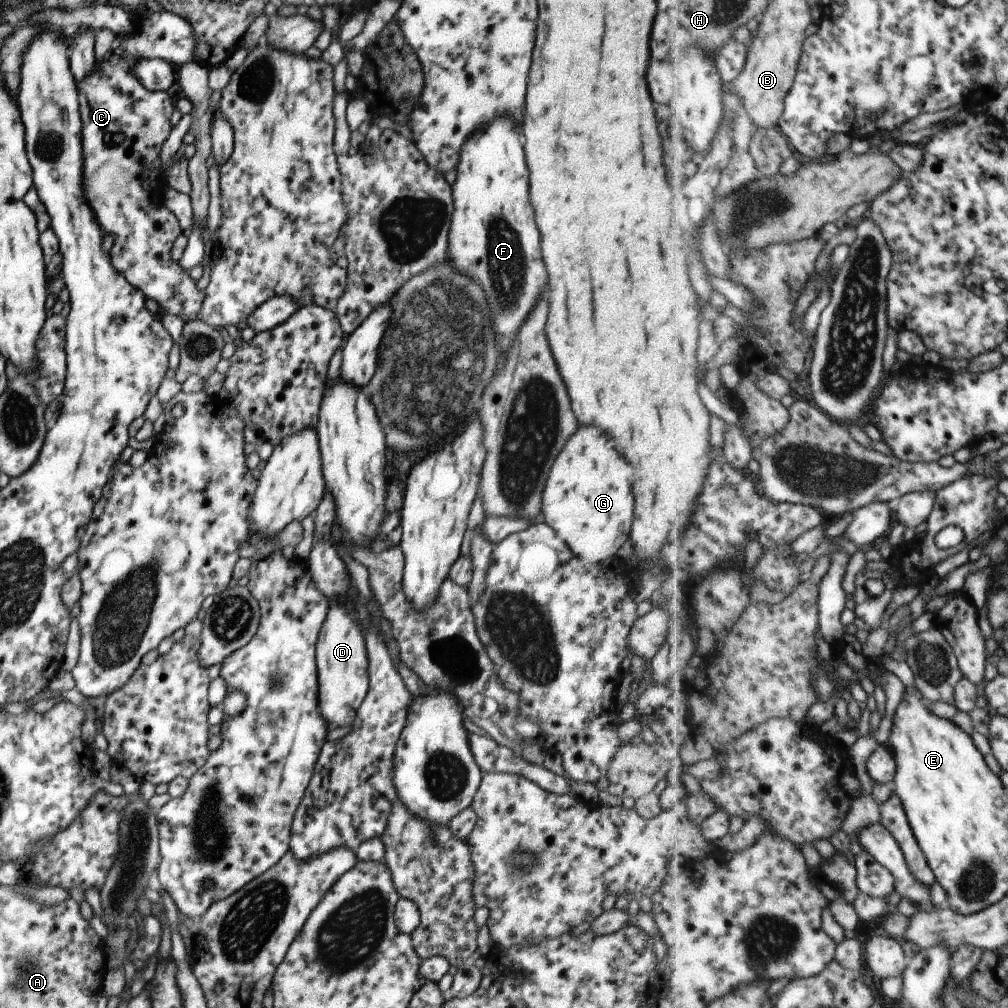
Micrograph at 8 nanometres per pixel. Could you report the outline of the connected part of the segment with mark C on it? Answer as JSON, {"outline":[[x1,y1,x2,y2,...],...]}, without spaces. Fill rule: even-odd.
{"outline":[[145,8,144,17,137,16,133,20,133,31,123,35,122,37,115,37,115,43,111,47,111,50,107,52,105,57,100,63,95,63,94,67,90,70,90,73,84,78,81,79,76,84,76,93,78,100,78,109,79,116,81,121,80,128,80,147,81,147,81,156,82,156,82,195,86,200,88,209,94,216,95,222,99,225,99,228,104,235,109,235,113,238,112,246,107,252,109,257,109,262,111,266,119,273,125,280,136,289,139,289,142,292,142,295,153,302,157,302,161,311,166,314,175,314,179,316,184,323,187,321,195,320,198,312,200,311,200,306,202,305,204,299,204,290,198,290,197,286,191,279,189,279,188,270,185,270,179,263,172,261,171,256,169,255,169,250,171,250,171,245,173,241,182,230,179,228,177,219,171,212,168,211,168,208,165,206,159,206,160,201,162,200,161,192,166,188,166,179,164,179,163,172,161,171,161,162,159,161,159,151,161,150,161,144,165,142,165,138,169,136,171,132,171,126,169,124,169,117,171,111,173,110,173,104,171,103,171,98,164,93,156,93,154,91,148,91,145,88,141,88,136,76,131,74,131,69,134,63,137,63,140,59,163,59,171,64,185,64,187,61,192,60,192,56,195,55,194,52,194,36,192,33,191,25,183,20,180,16,173,14,169,11,151,11,148,8]]}

